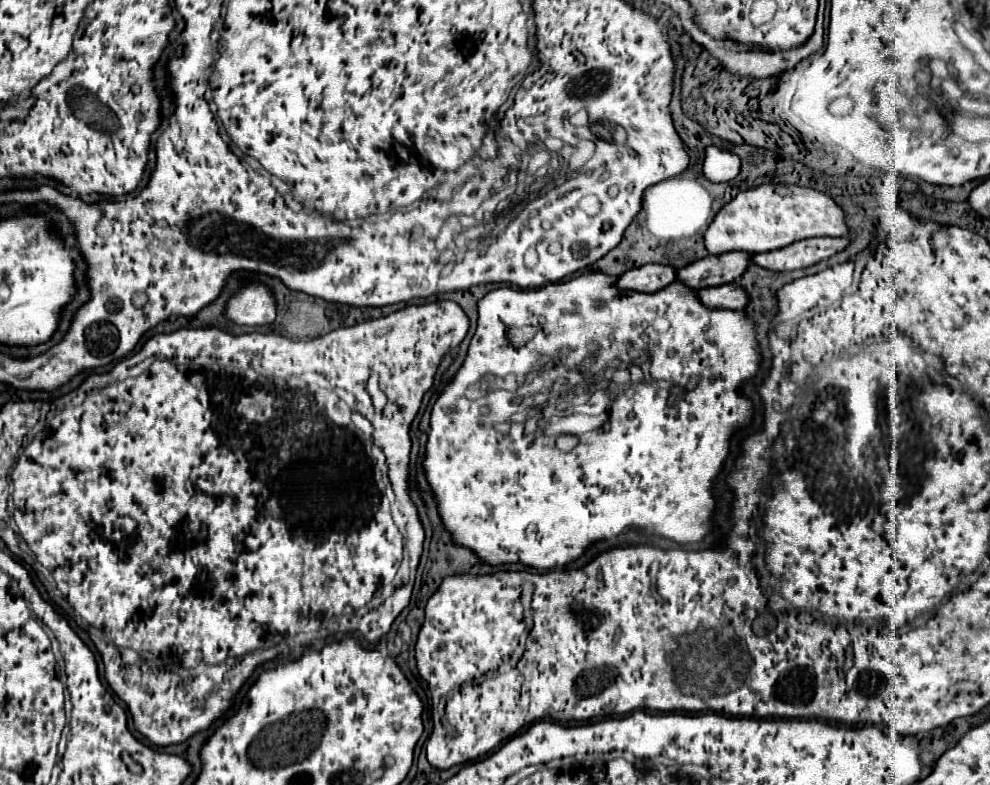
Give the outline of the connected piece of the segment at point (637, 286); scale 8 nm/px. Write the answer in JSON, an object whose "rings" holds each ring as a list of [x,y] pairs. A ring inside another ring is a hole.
{"rings":[[[645,264],[641,268],[633,268],[619,276],[619,286],[625,290],[639,290],[639,292],[655,292],[663,286],[669,286],[677,280],[677,268],[667,264]]]}

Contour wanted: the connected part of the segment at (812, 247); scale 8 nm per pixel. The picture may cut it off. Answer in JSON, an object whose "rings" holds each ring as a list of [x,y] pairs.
{"rings":[[[809,238],[795,242],[783,250],[771,250],[767,254],[753,254],[753,264],[767,270],[801,270],[843,252],[849,246],[849,238]]]}

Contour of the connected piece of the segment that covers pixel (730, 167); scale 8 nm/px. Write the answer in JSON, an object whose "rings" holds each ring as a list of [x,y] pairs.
{"rings":[[[709,146],[705,150],[703,174],[711,182],[729,182],[741,172],[741,158],[735,152]]]}

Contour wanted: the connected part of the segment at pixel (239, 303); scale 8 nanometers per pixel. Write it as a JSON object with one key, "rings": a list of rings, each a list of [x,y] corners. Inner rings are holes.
{"rings":[[[249,284],[239,290],[227,304],[225,316],[235,324],[263,326],[275,320],[275,300],[273,294],[263,284]]]}

